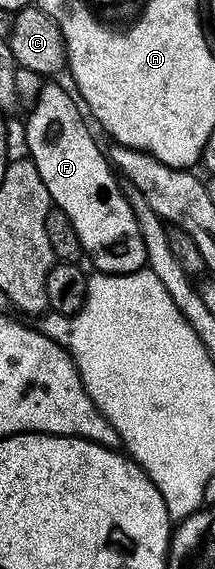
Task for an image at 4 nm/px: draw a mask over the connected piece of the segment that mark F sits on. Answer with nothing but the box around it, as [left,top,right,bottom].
[26,81,147,275]

